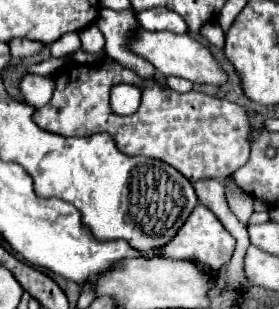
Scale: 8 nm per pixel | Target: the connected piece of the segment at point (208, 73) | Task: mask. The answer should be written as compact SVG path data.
M136 28L130 48L132 48L132 52L150 60L154 64L154 68L158 70L158 74L162 74L162 76L178 76L178 78L186 78L190 82L214 84L214 86L222 86L228 82L228 74L220 68L214 54L204 44L194 40L190 34L148 32L144 28Z

